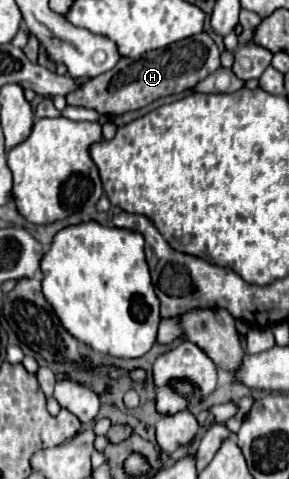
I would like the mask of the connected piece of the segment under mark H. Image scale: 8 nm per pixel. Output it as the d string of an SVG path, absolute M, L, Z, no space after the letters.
M197 33L197 35L183 39L179 43L173 43L165 49L147 51L139 59L121 57L119 63L111 71L101 73L99 77L87 79L75 91L67 93L65 99L67 99L67 105L79 105L79 107L95 109L97 113L109 115L109 117L123 115L127 111L137 111L137 109L151 105L157 99L173 95L175 87L177 87L177 93L193 89L209 73L213 73L221 67L219 55L221 53L209 35Z

